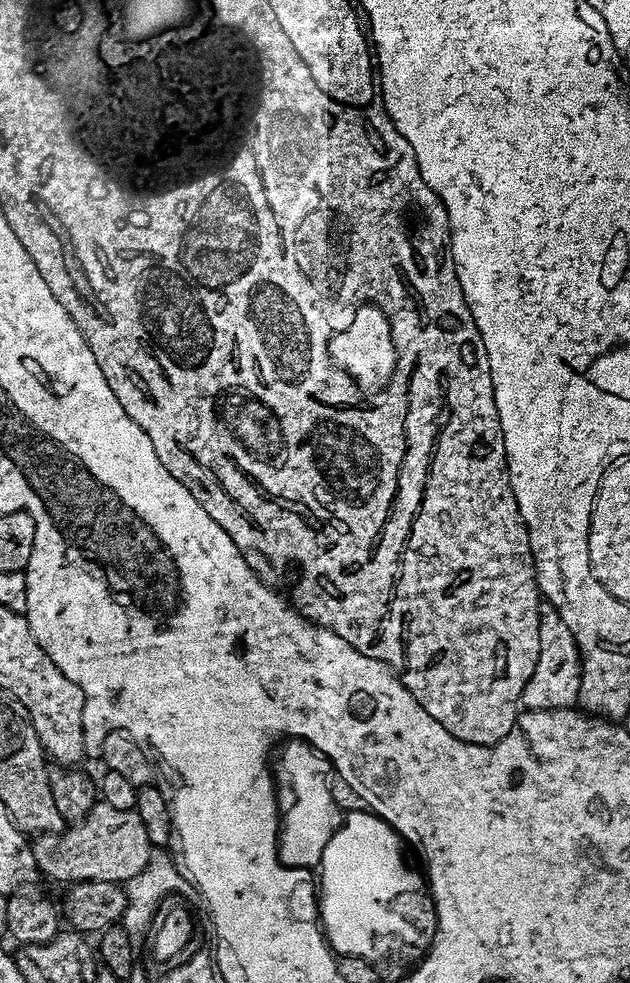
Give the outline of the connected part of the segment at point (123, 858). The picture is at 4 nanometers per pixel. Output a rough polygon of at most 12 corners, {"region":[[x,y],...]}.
{"region":[[97,802],[31,841],[45,877],[120,884],[154,847],[134,810]]}

